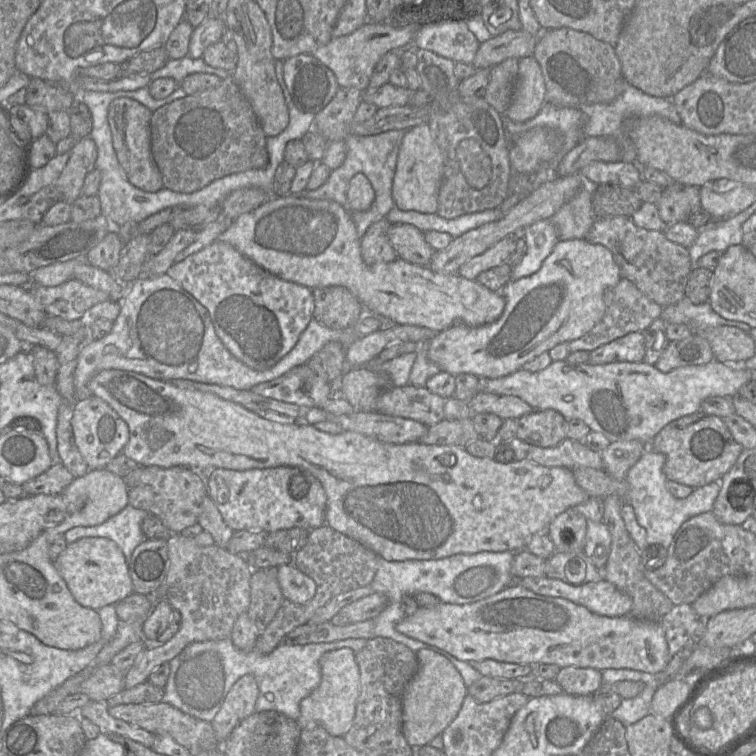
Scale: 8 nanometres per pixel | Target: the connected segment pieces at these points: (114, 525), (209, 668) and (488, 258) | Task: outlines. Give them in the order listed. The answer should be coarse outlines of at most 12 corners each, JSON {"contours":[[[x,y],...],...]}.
{"contours":[[[128,504],[104,523],[65,532],[67,544],[87,537],[114,541],[129,564],[146,539],[149,513]],[[230,638],[194,642],[169,662],[162,702],[212,722],[252,675],[255,712],[297,721],[322,655],[367,639],[281,643],[269,654]],[[516,235],[502,238],[462,264],[457,274],[476,280],[481,272],[508,262]]]}

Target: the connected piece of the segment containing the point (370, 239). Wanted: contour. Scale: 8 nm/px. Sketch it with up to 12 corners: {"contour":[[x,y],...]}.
{"contour":[[385,217],[367,228],[360,241],[366,264],[398,258]]}

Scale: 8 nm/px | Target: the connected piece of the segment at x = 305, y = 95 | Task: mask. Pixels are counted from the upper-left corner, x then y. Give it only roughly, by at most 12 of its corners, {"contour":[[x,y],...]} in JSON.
{"contour":[[310,53],[284,60],[297,108],[320,112],[340,87]]}

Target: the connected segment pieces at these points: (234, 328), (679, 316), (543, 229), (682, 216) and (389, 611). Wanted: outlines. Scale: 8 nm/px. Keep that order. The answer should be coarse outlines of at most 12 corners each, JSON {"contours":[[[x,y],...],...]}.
{"contours":[[[215,240],[167,274],[255,370],[287,355],[312,289]],[[686,297],[663,307],[665,323],[686,323],[692,331],[722,325],[747,333],[746,323],[722,318],[708,301]],[[550,219],[521,235],[526,252],[512,266],[511,280],[538,271],[559,241]],[[670,183],[657,207],[667,225],[701,208],[700,187]],[[510,551],[386,561],[370,583],[388,598],[373,637],[446,657],[468,688],[482,675],[396,630],[402,598],[470,604],[513,582]]]}

